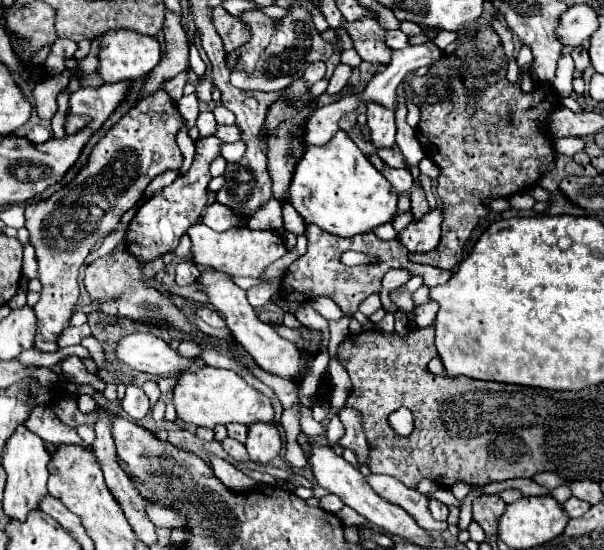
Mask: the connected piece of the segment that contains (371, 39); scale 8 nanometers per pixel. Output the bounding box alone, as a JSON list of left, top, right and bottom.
[349,18,393,66]

